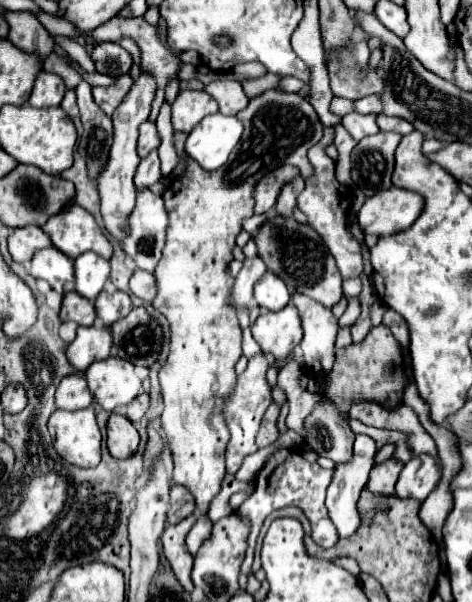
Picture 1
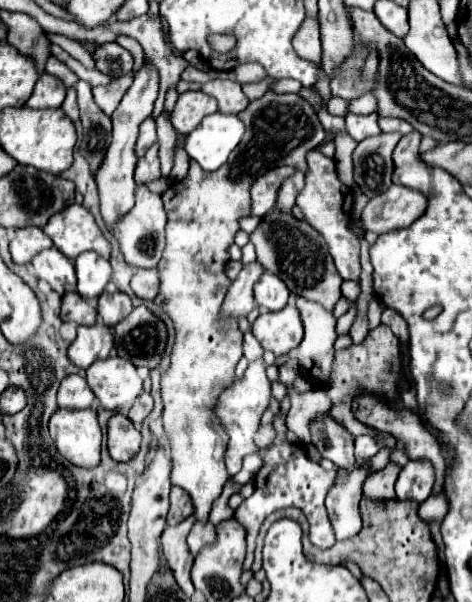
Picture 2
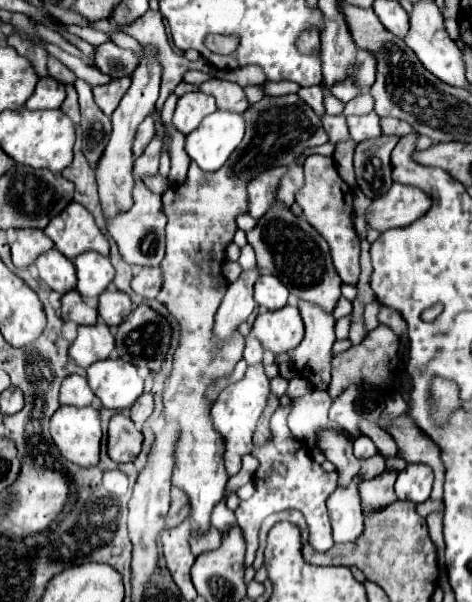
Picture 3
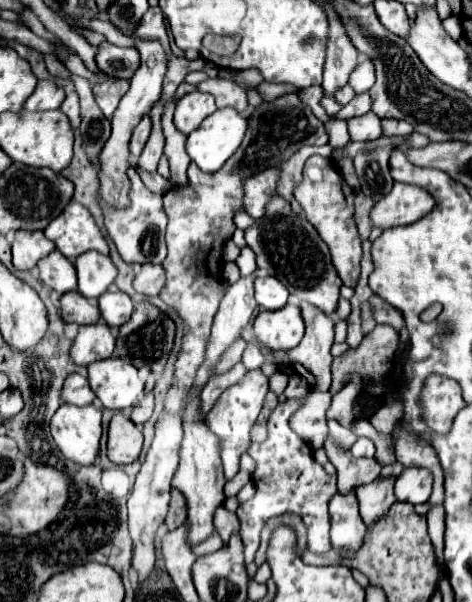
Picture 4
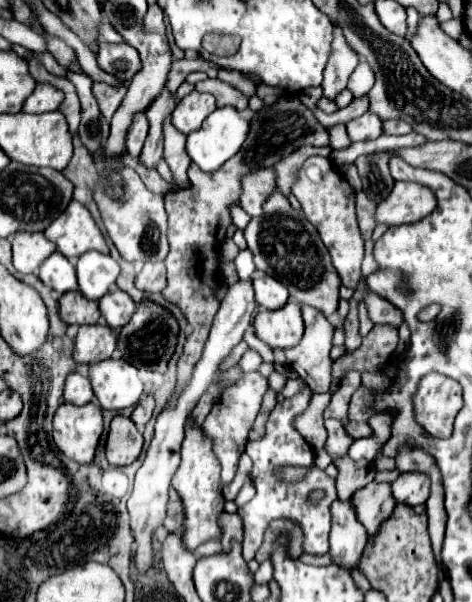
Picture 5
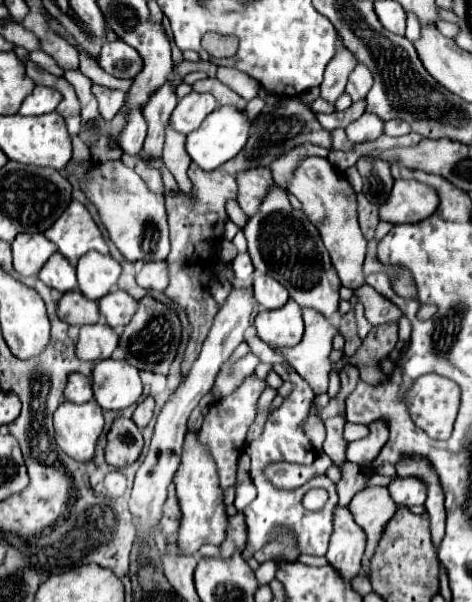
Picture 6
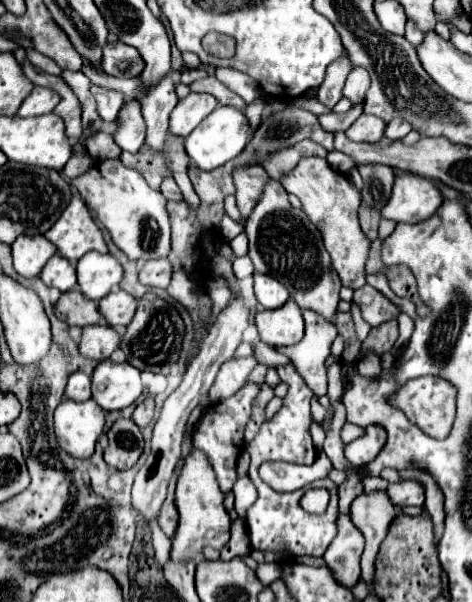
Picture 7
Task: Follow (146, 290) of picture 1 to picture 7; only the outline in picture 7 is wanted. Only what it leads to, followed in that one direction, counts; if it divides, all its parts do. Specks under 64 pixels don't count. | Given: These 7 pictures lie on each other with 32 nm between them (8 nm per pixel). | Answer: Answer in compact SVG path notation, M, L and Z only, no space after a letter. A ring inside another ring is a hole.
M164 258L164 260L148 260L140 270L138 280L148 288L168 288L170 276L172 276L172 266Z

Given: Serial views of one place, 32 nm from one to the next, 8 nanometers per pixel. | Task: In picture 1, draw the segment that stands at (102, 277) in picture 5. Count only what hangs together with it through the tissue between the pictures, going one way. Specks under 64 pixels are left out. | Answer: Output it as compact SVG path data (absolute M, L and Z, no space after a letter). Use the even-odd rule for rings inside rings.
M84 252L74 260L74 282L76 292L88 300L94 300L100 292L104 282L110 276L110 264L96 252Z

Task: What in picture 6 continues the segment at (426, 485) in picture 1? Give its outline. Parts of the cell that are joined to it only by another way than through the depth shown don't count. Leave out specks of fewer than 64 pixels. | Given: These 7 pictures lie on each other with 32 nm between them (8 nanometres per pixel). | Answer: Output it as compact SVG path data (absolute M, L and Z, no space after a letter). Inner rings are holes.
M408 476L408 478L396 478L394 482L390 482L388 488L390 488L390 496L398 506L410 508L416 504L424 504L428 484L416 476Z

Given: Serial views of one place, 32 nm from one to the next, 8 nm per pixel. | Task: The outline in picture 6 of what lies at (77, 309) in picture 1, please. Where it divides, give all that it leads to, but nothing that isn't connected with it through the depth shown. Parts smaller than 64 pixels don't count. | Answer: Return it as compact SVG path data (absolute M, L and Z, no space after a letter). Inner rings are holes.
M72 290L62 294L62 298L58 300L58 316L66 324L84 326L84 324L96 324L100 320L100 310L98 302L88 300L78 290Z

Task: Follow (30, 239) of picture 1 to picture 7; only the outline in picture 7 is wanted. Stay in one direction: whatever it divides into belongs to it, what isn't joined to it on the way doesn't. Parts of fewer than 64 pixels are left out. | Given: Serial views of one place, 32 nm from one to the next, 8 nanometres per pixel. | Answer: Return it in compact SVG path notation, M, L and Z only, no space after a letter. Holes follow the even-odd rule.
M42 234L36 236L18 236L12 244L12 256L14 256L14 268L24 278L34 278L40 274L48 258L52 258L58 252L58 248L46 240Z

